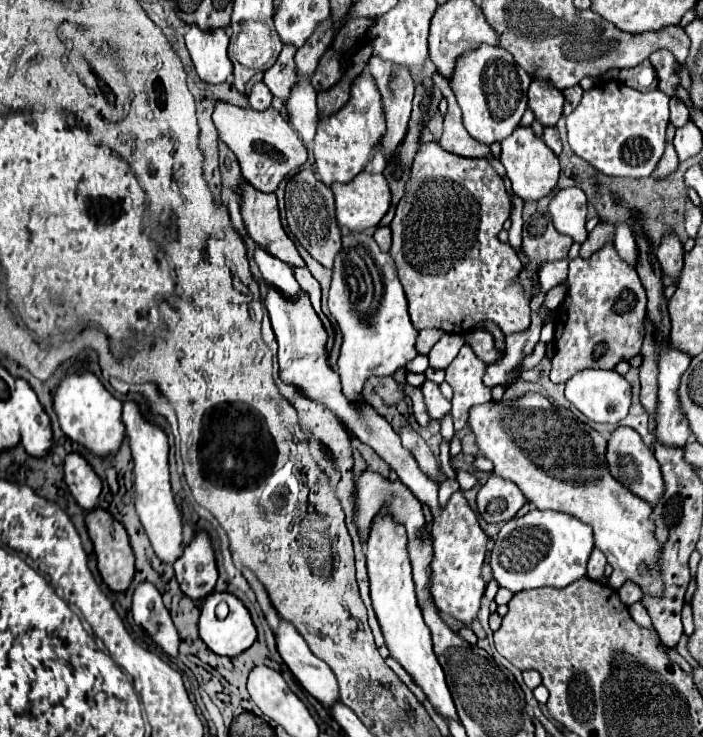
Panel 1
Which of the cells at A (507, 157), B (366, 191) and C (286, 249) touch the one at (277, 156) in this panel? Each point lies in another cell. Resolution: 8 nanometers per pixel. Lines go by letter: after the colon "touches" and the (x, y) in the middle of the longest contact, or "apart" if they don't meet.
A: apart
B: apart
C: touches (255, 187)

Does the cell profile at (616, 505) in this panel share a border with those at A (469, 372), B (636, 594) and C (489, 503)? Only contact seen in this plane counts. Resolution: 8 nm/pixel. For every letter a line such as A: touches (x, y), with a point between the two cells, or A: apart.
A: touches (472, 406)
B: touches (633, 582)
C: touches (513, 482)

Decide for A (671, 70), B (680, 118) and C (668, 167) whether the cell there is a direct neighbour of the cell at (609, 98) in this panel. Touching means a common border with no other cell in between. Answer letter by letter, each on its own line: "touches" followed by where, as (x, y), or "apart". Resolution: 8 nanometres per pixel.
A: touches (665, 93)
B: touches (669, 111)
C: touches (663, 151)

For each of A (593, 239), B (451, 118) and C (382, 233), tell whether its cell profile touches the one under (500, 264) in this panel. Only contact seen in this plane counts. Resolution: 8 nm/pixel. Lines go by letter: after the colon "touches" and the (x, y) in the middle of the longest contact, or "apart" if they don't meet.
A: apart
B: touches (457, 154)
C: touches (390, 238)

